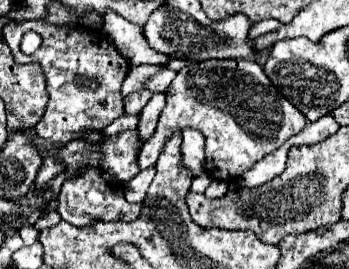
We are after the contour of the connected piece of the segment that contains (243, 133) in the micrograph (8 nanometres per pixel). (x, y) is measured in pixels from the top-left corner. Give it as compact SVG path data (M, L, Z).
M214 60L214 72L182 68L166 92L166 106L160 114L154 136L140 148L140 168L156 164L160 150L174 130L196 128L206 138L206 172L224 182L234 182L258 160L280 148L290 136L306 126L306 118L268 80L254 60Z

